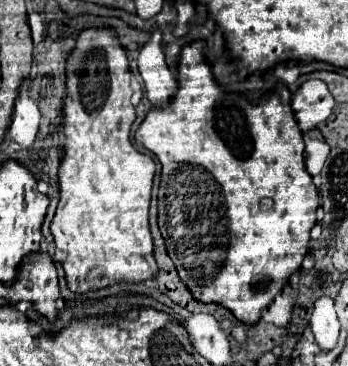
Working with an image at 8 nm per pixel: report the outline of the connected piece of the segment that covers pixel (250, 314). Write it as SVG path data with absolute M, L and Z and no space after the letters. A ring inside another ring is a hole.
M195 41L189 43L187 47L183 47L181 51L181 61L179 61L179 91L177 95L171 99L171 103L165 109L151 109L145 117L145 121L139 125L137 133L135 133L135 141L141 143L145 149L149 149L151 153L157 155L157 159L161 161L161 187L159 187L159 229L161 235L165 239L167 245L167 253L175 263L175 269L179 273L179 279L185 283L185 287L191 291L193 299L201 301L201 303L217 303L227 307L241 323L245 325L255 325L263 311L273 303L273 299L277 297L277 293L283 289L285 281L291 279L291 275L295 271L301 269L303 257L307 255L307 245L309 245L309 233L315 225L315 211L319 207L319 195L317 195L317 187L313 185L311 175L305 169L305 159L303 159L303 133L297 127L293 109L291 109L291 93L285 85L279 85L277 91L273 91L271 95L267 95L261 105L249 105L241 95L237 93L223 93L223 89L215 83L211 67L207 65L205 57L203 57L203 41Z

